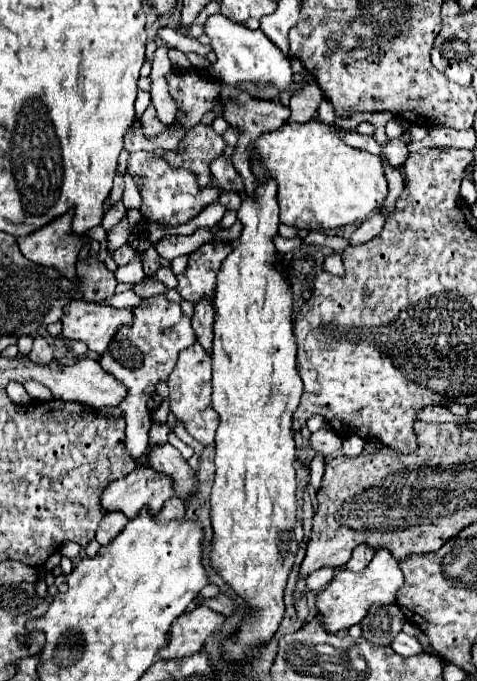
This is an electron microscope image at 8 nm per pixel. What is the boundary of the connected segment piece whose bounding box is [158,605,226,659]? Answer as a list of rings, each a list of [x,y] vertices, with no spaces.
[[[198,605],[196,609],[180,615],[174,621],[174,627],[170,629],[170,641],[168,647],[158,653],[160,659],[172,659],[172,657],[188,657],[202,649],[206,637],[214,635],[226,617],[210,607]]]

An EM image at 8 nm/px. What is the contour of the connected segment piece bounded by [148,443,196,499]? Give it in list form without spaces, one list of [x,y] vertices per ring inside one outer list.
[[[170,443],[152,445],[148,463],[156,471],[166,471],[166,475],[174,475],[174,479],[178,479],[178,497],[180,499],[186,499],[186,495],[190,491],[194,491],[194,485],[196,485],[194,471],[188,465],[188,461],[180,455],[180,451],[176,447],[172,447]]]

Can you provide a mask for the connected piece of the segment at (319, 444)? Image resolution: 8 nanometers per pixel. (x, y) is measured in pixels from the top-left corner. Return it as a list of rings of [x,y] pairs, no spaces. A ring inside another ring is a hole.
[[[324,427],[310,435],[310,447],[314,451],[322,451],[324,459],[332,457],[340,449],[340,445],[342,445],[342,437],[336,435],[336,431],[332,427]]]

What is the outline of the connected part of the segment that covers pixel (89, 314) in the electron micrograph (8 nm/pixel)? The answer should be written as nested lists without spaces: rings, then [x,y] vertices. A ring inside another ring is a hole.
[[[74,301],[62,315],[62,337],[84,341],[90,351],[102,355],[114,335],[134,321],[132,309],[116,309],[110,305],[96,305]]]

